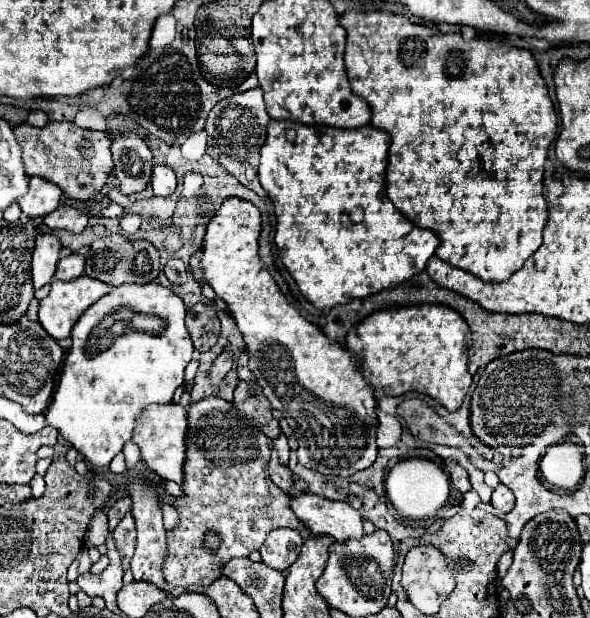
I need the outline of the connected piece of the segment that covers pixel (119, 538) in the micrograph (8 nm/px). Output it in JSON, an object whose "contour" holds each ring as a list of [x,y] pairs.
{"contour":[[[126,513],[122,517],[118,527],[112,531],[112,539],[116,543],[116,549],[118,549],[120,557],[122,557],[122,569],[128,571],[130,569],[130,559],[132,559],[134,547],[136,547],[136,527],[134,527],[132,513]]]}

